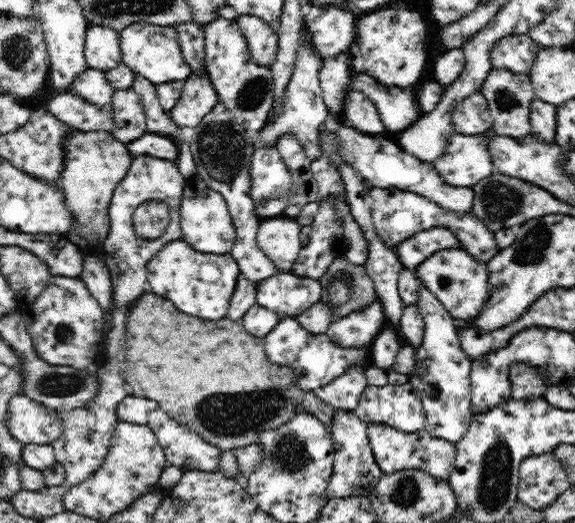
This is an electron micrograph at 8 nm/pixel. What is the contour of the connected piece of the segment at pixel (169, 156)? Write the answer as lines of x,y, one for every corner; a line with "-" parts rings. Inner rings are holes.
147,131
142,137
131,141
126,146
132,154
132,159
142,154
170,161
178,159
178,144
172,138
162,134

